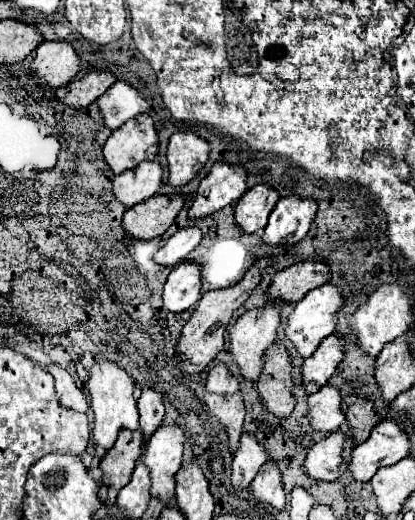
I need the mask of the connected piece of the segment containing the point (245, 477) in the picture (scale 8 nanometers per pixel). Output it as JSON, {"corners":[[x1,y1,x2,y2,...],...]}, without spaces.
{"corners":[[245,432,241,436,241,446,233,456,231,484,237,488,247,488,267,460,269,460,267,448,255,436]]}

